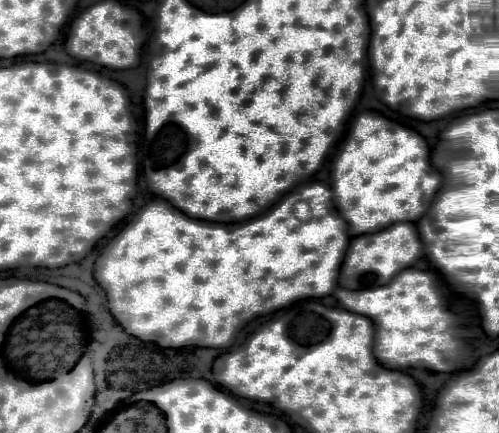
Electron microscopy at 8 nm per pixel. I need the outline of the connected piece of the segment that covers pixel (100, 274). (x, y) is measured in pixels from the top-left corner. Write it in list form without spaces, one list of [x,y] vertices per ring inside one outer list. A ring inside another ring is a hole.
[[[311,182],[309,185],[300,185],[292,193],[288,193],[281,198],[273,207],[246,223],[234,223],[234,225],[220,225],[220,223],[206,223],[198,219],[190,219],[182,211],[174,209],[168,201],[164,199],[154,199],[150,205],[143,207],[120,233],[112,239],[101,251],[94,263],[94,279],[96,283],[106,291],[106,307],[112,313],[114,321],[132,337],[154,343],[162,349],[182,349],[182,347],[214,347],[214,349],[226,349],[230,347],[235,334],[250,319],[256,319],[260,315],[274,313],[282,307],[292,305],[294,301],[302,299],[318,299],[328,295],[338,279],[338,271],[342,265],[344,251],[348,247],[348,233],[346,233],[346,221],[338,217],[338,211],[332,203],[332,191],[330,187],[322,185],[321,182]]]

